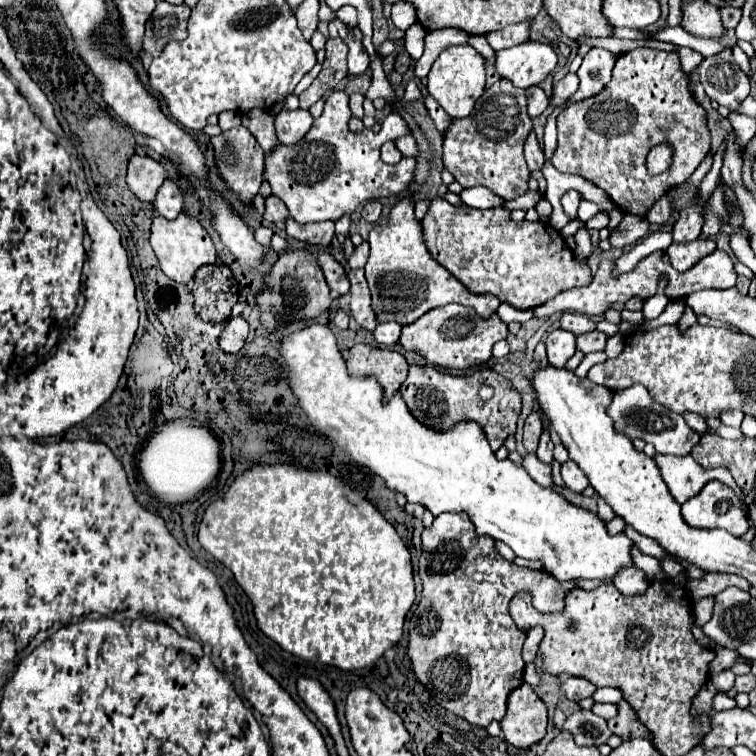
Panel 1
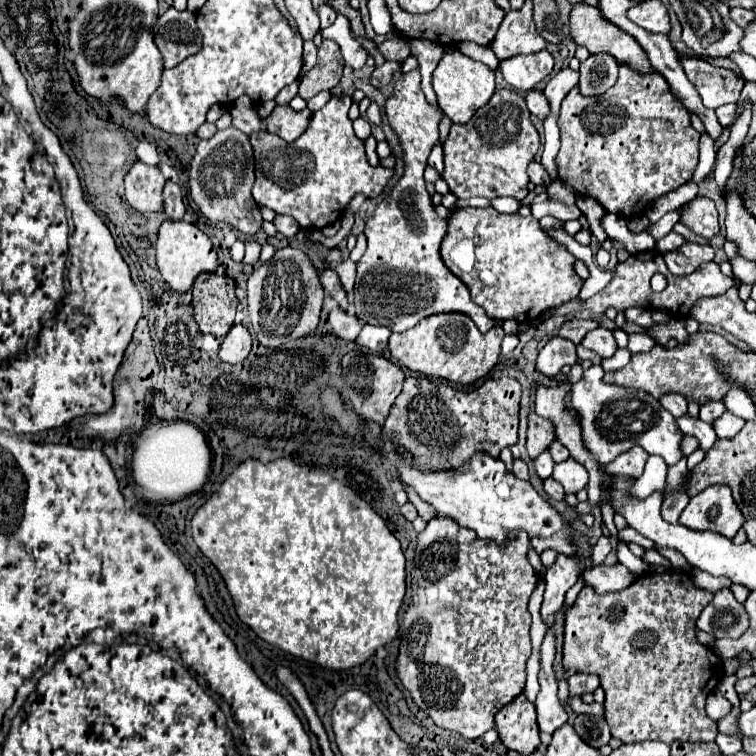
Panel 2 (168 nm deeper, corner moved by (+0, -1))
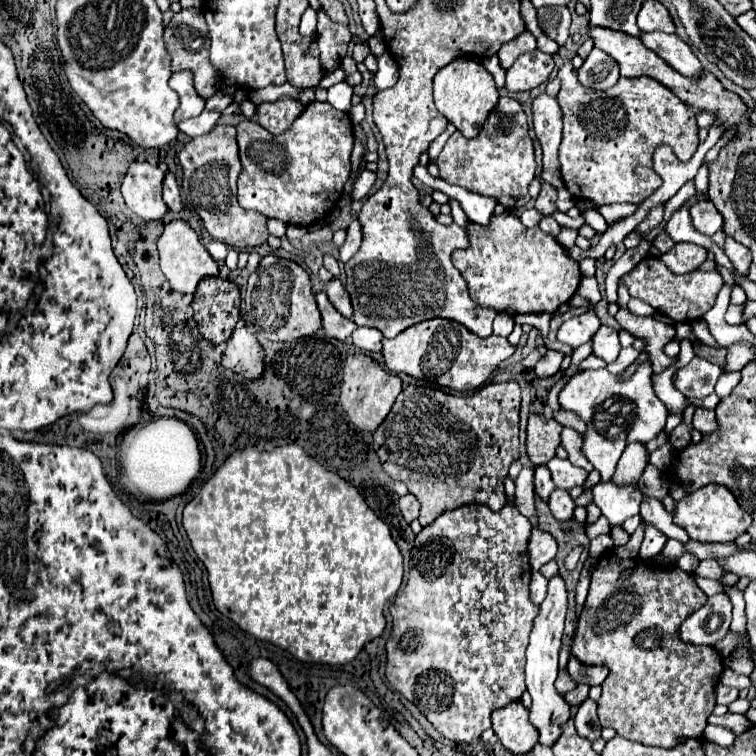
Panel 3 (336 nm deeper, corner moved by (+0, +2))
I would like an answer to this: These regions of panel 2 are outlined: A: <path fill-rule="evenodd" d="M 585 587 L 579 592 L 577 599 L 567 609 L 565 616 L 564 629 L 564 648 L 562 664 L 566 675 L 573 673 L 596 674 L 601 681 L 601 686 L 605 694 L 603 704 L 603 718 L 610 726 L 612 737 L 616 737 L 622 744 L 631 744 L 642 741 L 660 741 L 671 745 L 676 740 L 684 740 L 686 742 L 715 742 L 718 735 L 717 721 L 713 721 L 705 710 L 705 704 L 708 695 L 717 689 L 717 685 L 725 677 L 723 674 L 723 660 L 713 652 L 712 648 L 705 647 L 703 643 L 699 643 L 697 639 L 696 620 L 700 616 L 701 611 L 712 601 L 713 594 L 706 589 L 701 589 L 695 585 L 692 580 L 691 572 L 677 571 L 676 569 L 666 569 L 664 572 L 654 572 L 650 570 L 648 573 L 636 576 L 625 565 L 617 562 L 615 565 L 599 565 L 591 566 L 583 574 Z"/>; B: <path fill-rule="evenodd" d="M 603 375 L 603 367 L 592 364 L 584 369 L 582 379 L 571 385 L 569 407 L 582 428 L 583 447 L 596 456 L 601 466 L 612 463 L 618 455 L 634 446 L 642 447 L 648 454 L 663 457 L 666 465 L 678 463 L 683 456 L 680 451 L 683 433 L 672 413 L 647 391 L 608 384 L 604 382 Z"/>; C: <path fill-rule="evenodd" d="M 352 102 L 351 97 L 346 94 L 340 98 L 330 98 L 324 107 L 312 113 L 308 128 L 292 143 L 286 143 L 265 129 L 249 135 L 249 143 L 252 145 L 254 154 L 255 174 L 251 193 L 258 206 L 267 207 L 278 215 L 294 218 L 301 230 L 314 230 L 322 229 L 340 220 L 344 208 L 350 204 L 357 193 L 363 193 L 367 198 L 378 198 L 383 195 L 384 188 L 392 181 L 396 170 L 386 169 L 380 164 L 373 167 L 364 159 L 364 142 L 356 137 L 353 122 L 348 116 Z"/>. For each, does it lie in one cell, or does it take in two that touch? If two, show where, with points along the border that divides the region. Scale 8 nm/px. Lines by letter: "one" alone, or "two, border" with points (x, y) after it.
A: two, border (636, 576), (628, 586), (615, 591), (600, 593), (593, 587), (585, 585)
B: one
C: one

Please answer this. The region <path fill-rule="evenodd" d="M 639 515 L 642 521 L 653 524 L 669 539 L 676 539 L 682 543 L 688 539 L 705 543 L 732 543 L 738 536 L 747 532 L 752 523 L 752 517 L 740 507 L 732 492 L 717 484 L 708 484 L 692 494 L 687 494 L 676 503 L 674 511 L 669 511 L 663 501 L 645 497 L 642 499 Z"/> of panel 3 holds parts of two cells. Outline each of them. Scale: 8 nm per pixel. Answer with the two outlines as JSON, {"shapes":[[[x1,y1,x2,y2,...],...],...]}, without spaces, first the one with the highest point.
{"shapes":[[[708,484,684,496,676,503,673,520,678,526,685,528,689,539,705,543,735,542,738,536,747,532,747,528,752,523,752,517,740,507,732,492,717,484]],[[645,497,642,499,639,515,642,521,653,524,655,528,658,528,669,539,676,539,682,543,688,541,689,536,685,532,685,528,674,523,673,511,669,511,663,501,653,497]]]}

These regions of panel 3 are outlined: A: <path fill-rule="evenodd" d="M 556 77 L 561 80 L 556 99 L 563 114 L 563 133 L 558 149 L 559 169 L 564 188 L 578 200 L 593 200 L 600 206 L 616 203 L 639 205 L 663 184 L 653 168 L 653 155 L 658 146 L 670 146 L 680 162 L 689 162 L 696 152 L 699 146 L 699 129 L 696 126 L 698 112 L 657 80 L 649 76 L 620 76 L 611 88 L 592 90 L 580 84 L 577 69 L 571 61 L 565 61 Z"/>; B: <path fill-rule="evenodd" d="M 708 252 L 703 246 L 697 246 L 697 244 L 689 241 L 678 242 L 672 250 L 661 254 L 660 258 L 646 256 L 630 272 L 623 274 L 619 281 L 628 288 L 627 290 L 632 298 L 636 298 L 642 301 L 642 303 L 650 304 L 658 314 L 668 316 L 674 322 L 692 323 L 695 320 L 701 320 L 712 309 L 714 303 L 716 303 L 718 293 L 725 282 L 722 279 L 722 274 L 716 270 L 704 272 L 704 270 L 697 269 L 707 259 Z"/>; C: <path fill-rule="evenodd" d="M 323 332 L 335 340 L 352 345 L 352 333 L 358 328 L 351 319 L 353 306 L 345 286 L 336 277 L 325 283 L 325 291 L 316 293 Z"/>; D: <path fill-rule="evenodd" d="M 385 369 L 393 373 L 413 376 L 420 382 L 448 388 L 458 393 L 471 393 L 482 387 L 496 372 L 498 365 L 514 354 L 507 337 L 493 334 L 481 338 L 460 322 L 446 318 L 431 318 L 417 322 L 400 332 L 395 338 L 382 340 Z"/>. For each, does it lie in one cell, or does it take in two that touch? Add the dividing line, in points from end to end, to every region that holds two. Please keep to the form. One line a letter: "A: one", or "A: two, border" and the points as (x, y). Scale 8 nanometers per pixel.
A: one
B: two, border (660, 258), (675, 273), (681, 274), (697, 269)
C: two, border (325, 291), (324, 293), (333, 307), (345, 317), (351, 318)
D: one

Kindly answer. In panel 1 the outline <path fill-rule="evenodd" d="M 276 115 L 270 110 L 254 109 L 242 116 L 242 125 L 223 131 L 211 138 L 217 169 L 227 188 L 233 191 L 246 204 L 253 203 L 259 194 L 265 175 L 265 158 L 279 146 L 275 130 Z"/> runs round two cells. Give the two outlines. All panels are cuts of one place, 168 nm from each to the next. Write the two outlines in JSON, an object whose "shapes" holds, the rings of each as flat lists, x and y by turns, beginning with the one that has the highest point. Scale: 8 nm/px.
{"shapes":[[[254,109,242,116,241,124,252,132,266,155,279,146,275,130,276,115,270,110]],[[239,125,212,137,211,143,214,146,217,169,227,188,237,194,244,203,253,203,254,197,259,194,261,182,265,179,266,154,252,132,245,126]]]}

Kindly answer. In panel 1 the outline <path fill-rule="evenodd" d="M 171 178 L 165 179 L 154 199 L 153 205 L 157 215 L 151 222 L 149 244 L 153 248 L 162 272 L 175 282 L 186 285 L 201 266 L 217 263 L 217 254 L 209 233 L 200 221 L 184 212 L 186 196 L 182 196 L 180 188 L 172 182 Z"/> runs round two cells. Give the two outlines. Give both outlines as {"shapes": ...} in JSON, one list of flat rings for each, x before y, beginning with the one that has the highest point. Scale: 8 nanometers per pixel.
{"shapes":[[[171,178,165,179,165,182,162,183,153,203,157,215,161,215,167,220,174,220,185,210,186,196,182,196,180,188,172,182]],[[184,211,174,220,167,220,161,215,156,215,151,222,149,244,153,248,162,272,175,282,184,285,193,279,201,266,217,263,215,245,209,233,197,218,193,218]]]}

